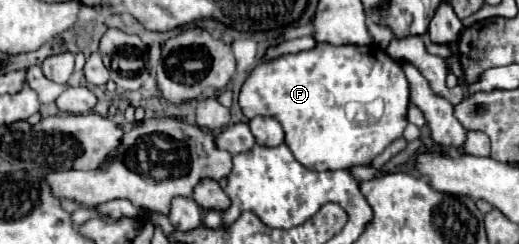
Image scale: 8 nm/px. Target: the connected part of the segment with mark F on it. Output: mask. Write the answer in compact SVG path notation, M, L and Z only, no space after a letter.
M317 44L317 48L313 50L305 50L305 52L297 52L297 54L285 54L279 56L275 60L265 60L261 62L245 80L241 94L239 94L239 104L243 108L243 114L247 118L255 118L255 116L271 116L275 118L285 132L285 144L291 148L293 156L309 170L339 170L339 168L351 168L351 166L371 166L371 160L375 156L379 156L391 142L395 142L397 138L403 136L407 122L407 108L409 108L409 82L399 66L399 62L391 60L391 56L387 56L387 52L377 46L377 44L367 44L367 46L331 46L331 44Z

